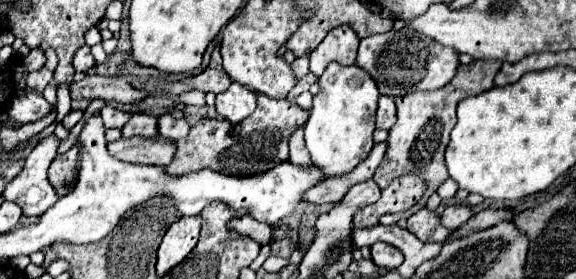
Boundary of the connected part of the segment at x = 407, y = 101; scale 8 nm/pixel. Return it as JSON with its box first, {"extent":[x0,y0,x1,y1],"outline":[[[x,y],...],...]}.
{"extent":[373,60,501,224],"outline":[[[475,60],[471,64],[459,64],[457,74],[453,76],[453,80],[445,88],[433,90],[433,92],[413,92],[413,94],[405,94],[403,98],[395,98],[397,122],[389,130],[389,138],[387,138],[389,148],[387,148],[385,158],[379,164],[373,180],[380,187],[386,187],[397,176],[413,172],[413,174],[419,174],[427,182],[427,192],[406,213],[381,216],[381,224],[395,224],[397,220],[407,219],[424,208],[428,198],[439,188],[439,184],[449,178],[447,168],[445,168],[445,160],[443,160],[443,152],[449,142],[449,132],[455,126],[457,102],[493,88],[493,78],[499,72],[499,68],[501,68],[499,60]]]}

